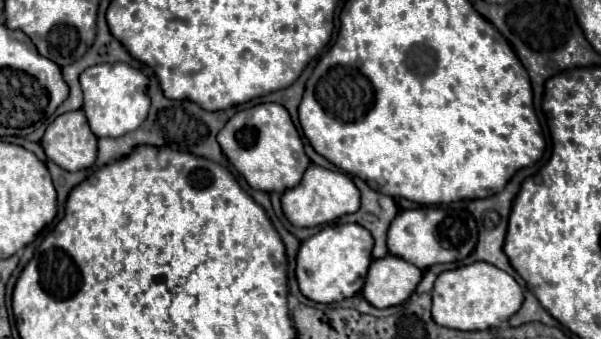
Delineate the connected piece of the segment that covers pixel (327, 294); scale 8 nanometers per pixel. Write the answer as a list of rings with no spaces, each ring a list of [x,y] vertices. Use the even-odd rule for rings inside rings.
[[[330,224],[312,238],[304,240],[296,256],[296,280],[300,292],[322,304],[338,302],[362,290],[368,266],[372,262],[374,238],[360,224]]]

